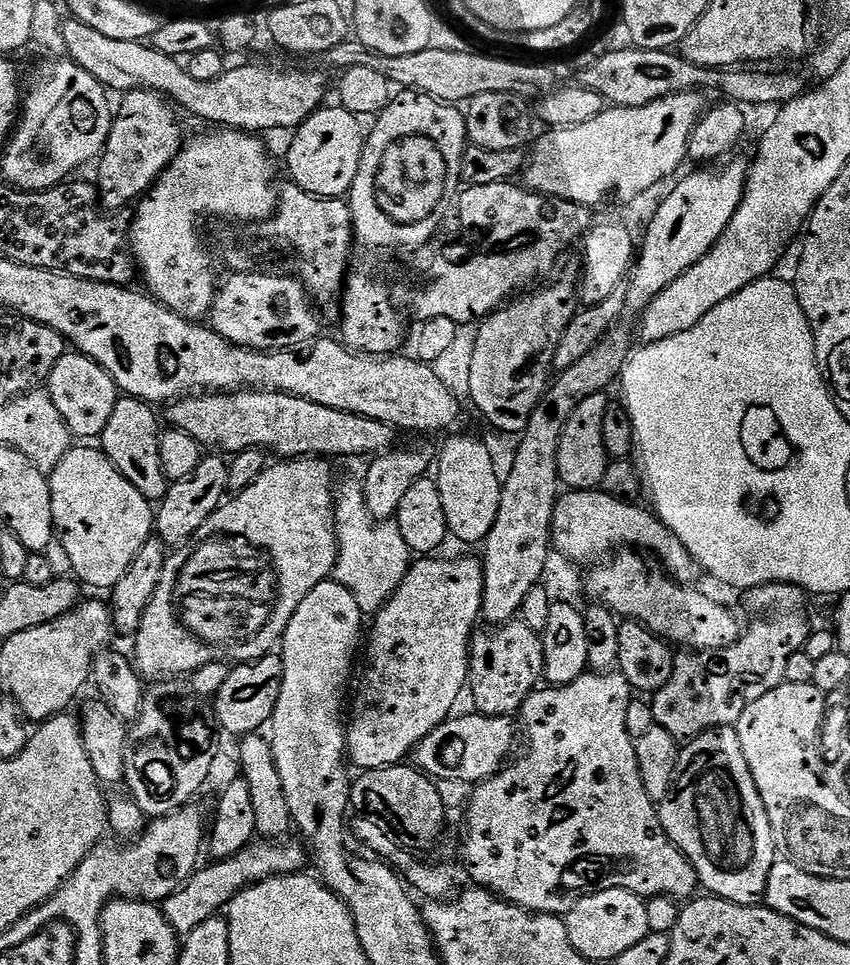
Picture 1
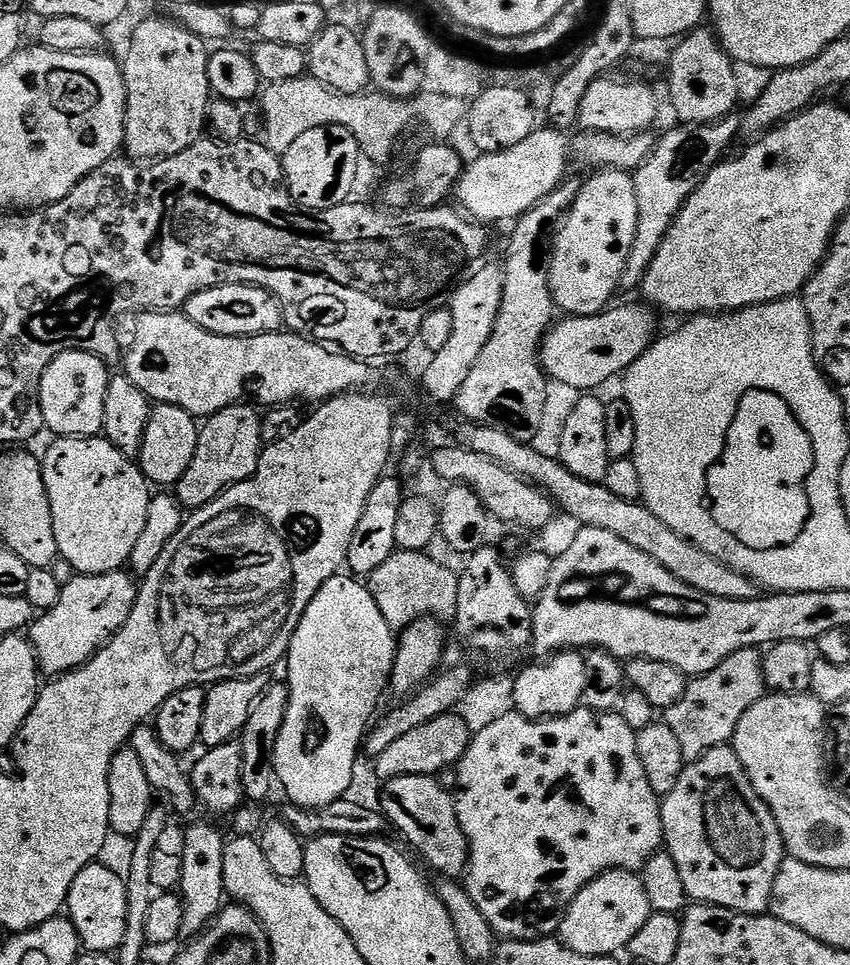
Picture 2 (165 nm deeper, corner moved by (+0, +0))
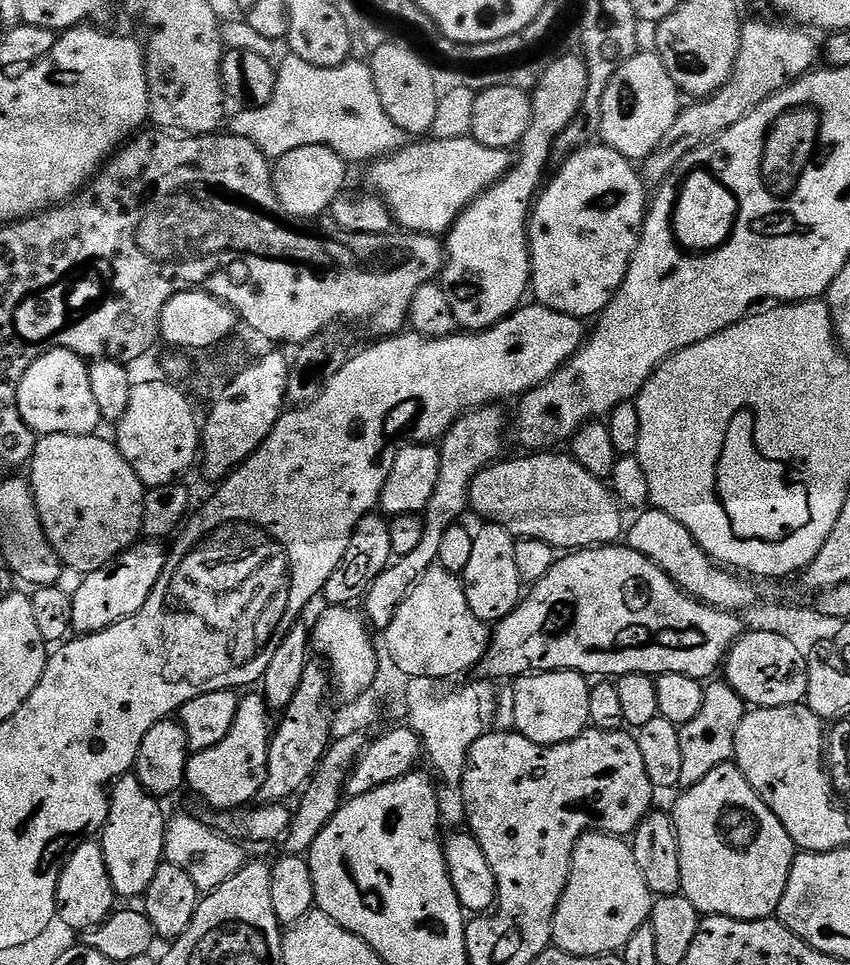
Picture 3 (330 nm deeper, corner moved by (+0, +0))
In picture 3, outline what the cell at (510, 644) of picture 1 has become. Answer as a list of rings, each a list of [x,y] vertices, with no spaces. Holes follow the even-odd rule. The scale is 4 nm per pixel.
[[[484,522],[481,525],[480,529],[475,529],[472,537],[470,562],[464,564],[462,583],[466,594],[466,602],[470,602],[470,610],[474,610],[474,614],[478,614],[478,618],[483,620],[485,624],[495,626],[500,621],[505,620],[519,606],[522,599],[522,591],[520,592],[522,581],[518,574],[518,565],[514,563],[514,546],[517,537],[509,534],[500,524]]]

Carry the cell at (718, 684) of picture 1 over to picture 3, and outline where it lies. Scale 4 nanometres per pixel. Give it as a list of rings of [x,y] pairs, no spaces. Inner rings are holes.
[[[726,682],[709,683],[704,690],[702,710],[690,718],[690,722],[679,725],[682,742],[682,778],[681,789],[694,786],[710,774],[710,770],[718,770],[718,766],[729,763],[736,755],[738,726],[746,711],[744,699]]]

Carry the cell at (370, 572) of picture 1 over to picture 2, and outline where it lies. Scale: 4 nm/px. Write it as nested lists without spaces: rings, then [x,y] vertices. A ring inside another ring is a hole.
[[[397,550],[367,577],[366,583],[386,622],[394,630],[403,630],[421,618],[441,622],[455,621],[459,581],[459,575],[455,571],[452,573],[448,568],[440,568],[439,562],[431,560],[428,554]]]

